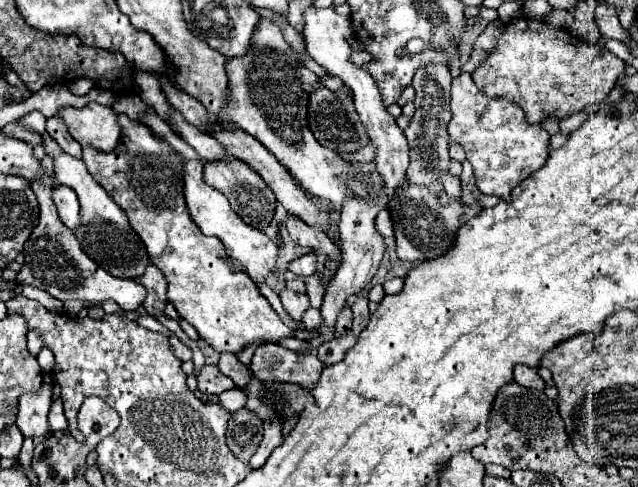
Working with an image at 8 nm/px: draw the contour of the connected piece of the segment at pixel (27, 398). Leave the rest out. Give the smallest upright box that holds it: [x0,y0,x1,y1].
[16,384,52,438]

